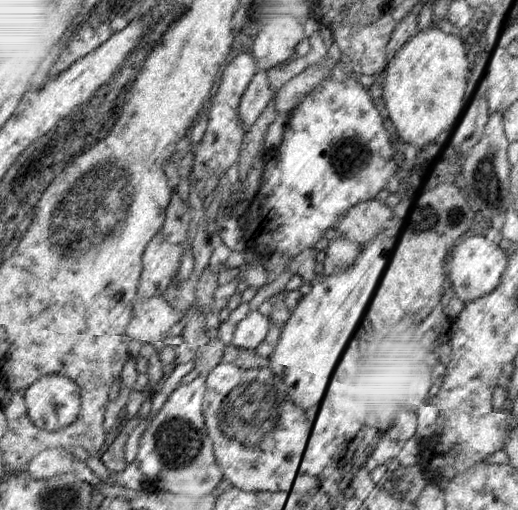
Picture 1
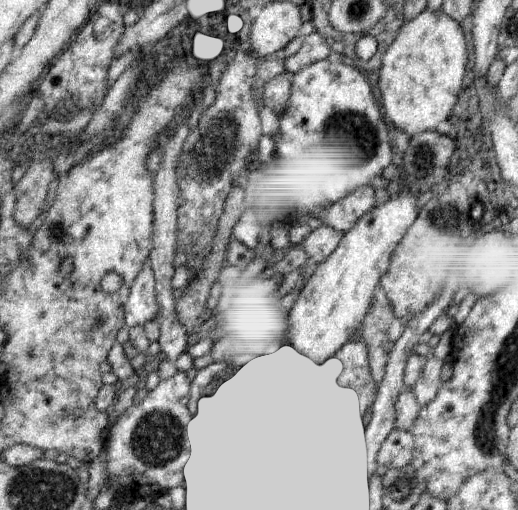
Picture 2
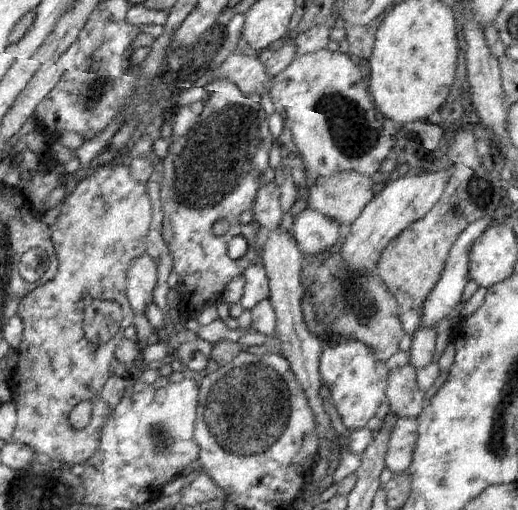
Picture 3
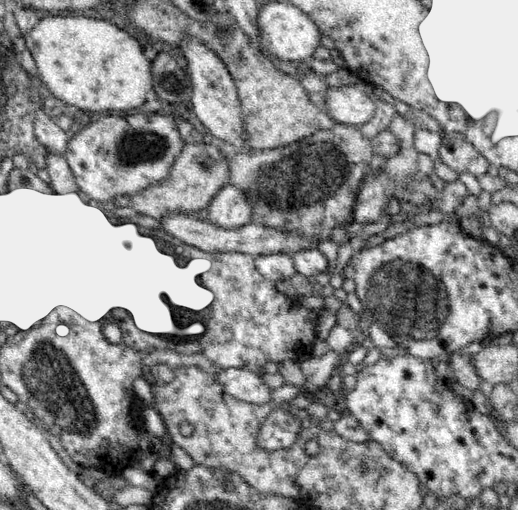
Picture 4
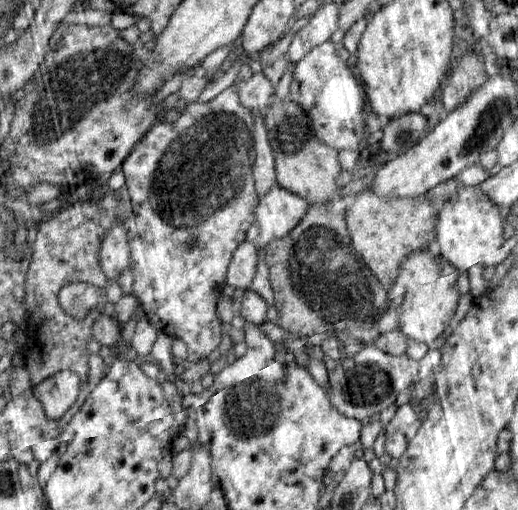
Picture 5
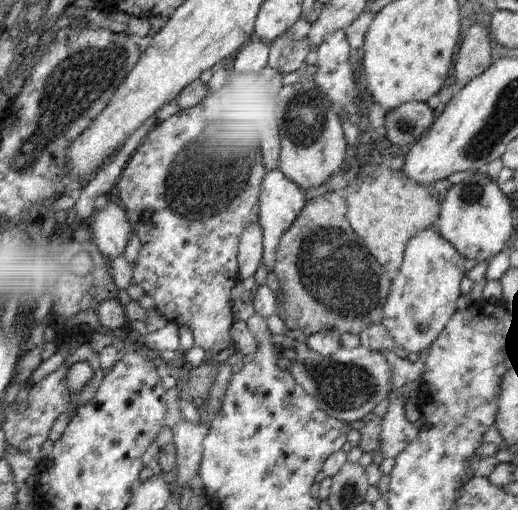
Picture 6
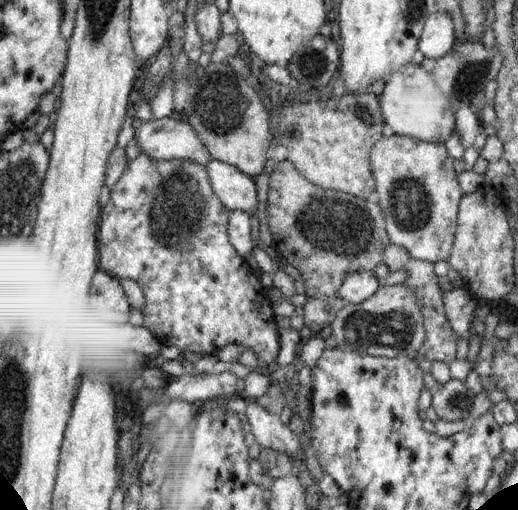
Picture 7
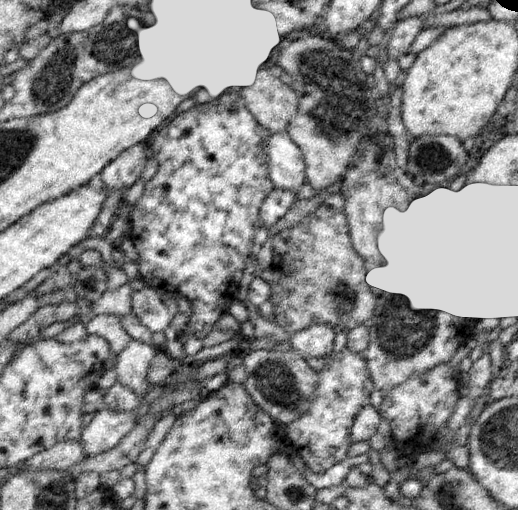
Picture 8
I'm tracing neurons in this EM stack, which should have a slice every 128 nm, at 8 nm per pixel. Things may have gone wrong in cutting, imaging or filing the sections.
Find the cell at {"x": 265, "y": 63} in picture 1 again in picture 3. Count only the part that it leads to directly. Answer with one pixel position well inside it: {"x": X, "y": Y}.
{"x": 270, "y": 18}

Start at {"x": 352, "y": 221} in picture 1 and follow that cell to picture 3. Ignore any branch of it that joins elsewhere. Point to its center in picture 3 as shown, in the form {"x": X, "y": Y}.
{"x": 343, "y": 197}

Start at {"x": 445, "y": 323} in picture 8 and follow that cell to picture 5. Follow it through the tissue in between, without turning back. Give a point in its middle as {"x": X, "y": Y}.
{"x": 432, "y": 297}

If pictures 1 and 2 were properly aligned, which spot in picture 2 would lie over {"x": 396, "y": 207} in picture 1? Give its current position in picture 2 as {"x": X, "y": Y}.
{"x": 392, "y": 203}

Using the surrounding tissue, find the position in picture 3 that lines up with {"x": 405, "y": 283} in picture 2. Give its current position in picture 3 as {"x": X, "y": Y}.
{"x": 411, "y": 285}

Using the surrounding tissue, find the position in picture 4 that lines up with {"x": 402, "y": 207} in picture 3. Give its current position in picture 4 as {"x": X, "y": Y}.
{"x": 234, "y": 111}

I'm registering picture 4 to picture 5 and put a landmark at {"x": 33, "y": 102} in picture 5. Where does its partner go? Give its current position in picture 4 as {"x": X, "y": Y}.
{"x": 66, "y": 440}

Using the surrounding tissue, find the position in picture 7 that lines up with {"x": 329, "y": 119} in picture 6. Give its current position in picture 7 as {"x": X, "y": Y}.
{"x": 250, "y": 102}

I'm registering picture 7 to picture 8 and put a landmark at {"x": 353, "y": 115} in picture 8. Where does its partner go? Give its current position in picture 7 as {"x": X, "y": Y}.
{"x": 221, "y": 90}

